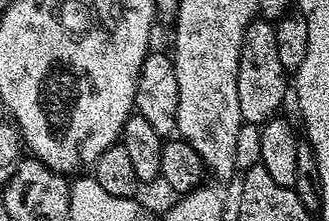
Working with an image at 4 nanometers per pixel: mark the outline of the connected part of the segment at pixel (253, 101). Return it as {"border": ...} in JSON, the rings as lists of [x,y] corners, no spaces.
{"border":[[[255,19],[247,27],[245,41],[241,44],[239,55],[239,111],[241,120],[246,125],[262,126],[270,118],[278,116],[282,112],[281,104],[285,101],[285,77],[287,70],[279,63],[278,49],[275,48],[275,25],[272,21]]]}

